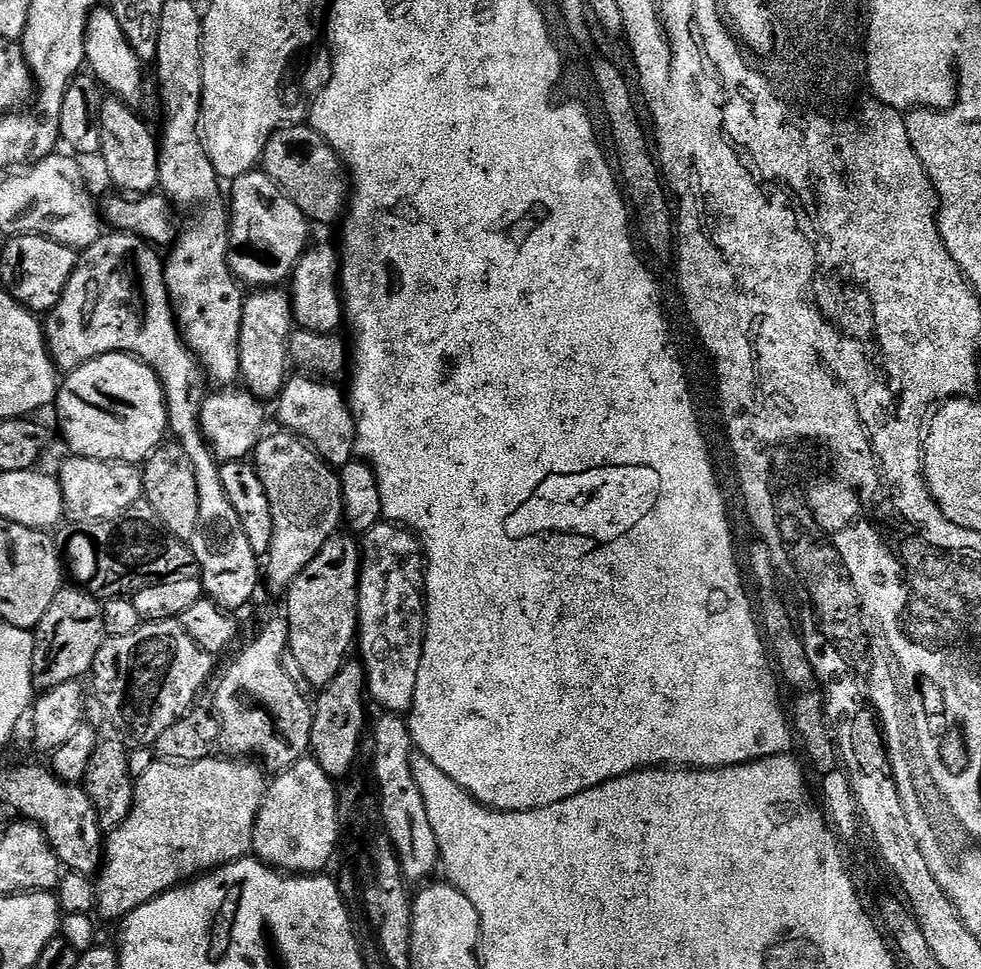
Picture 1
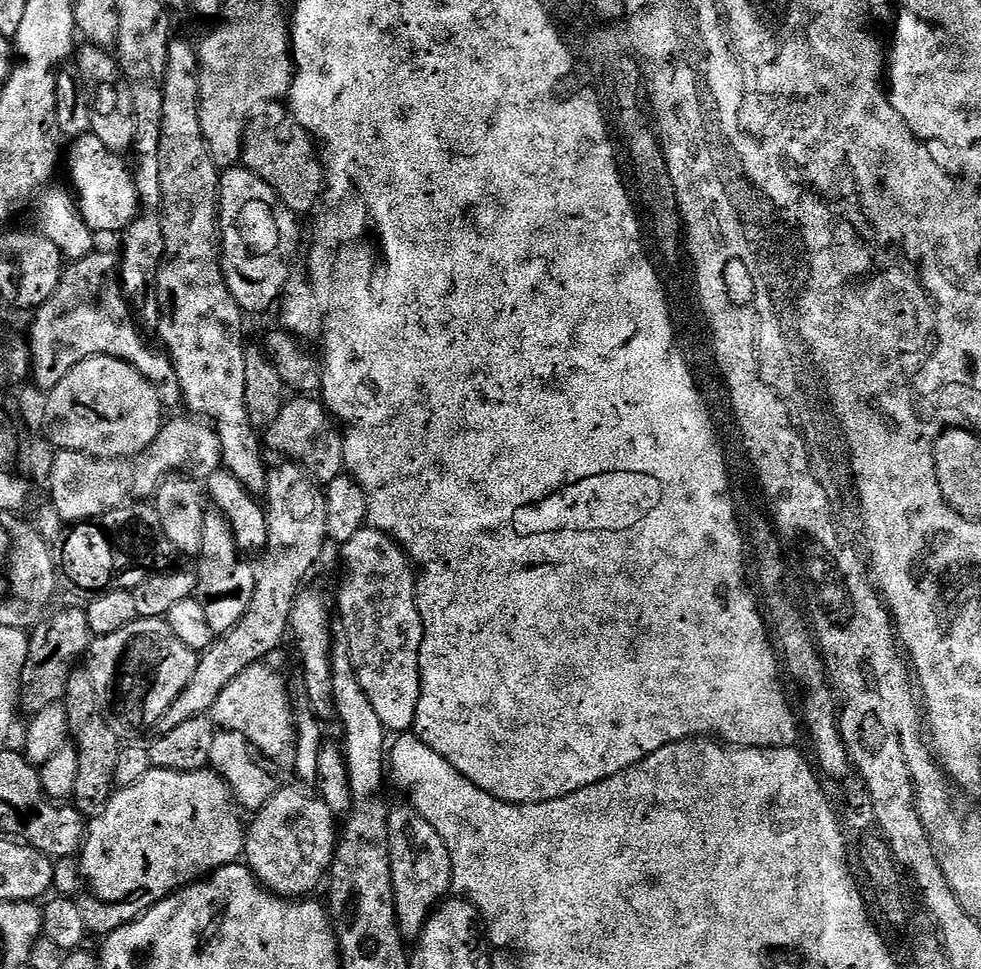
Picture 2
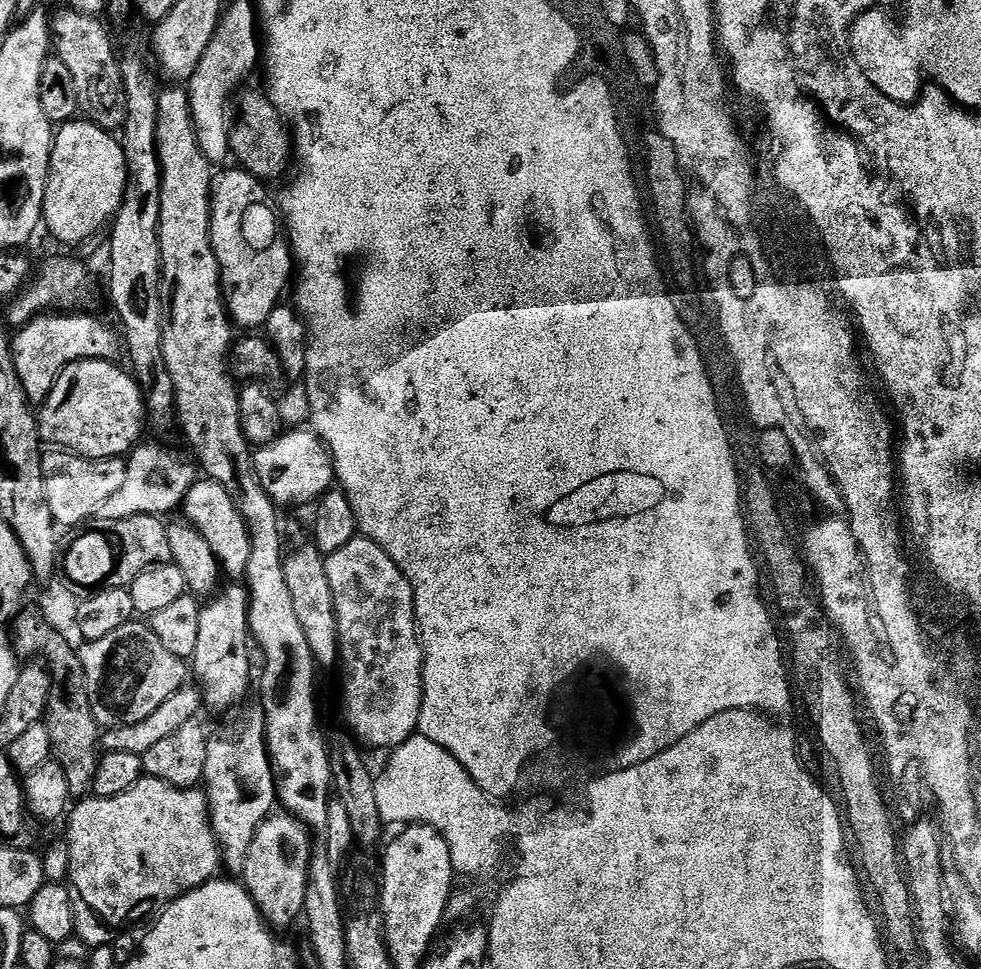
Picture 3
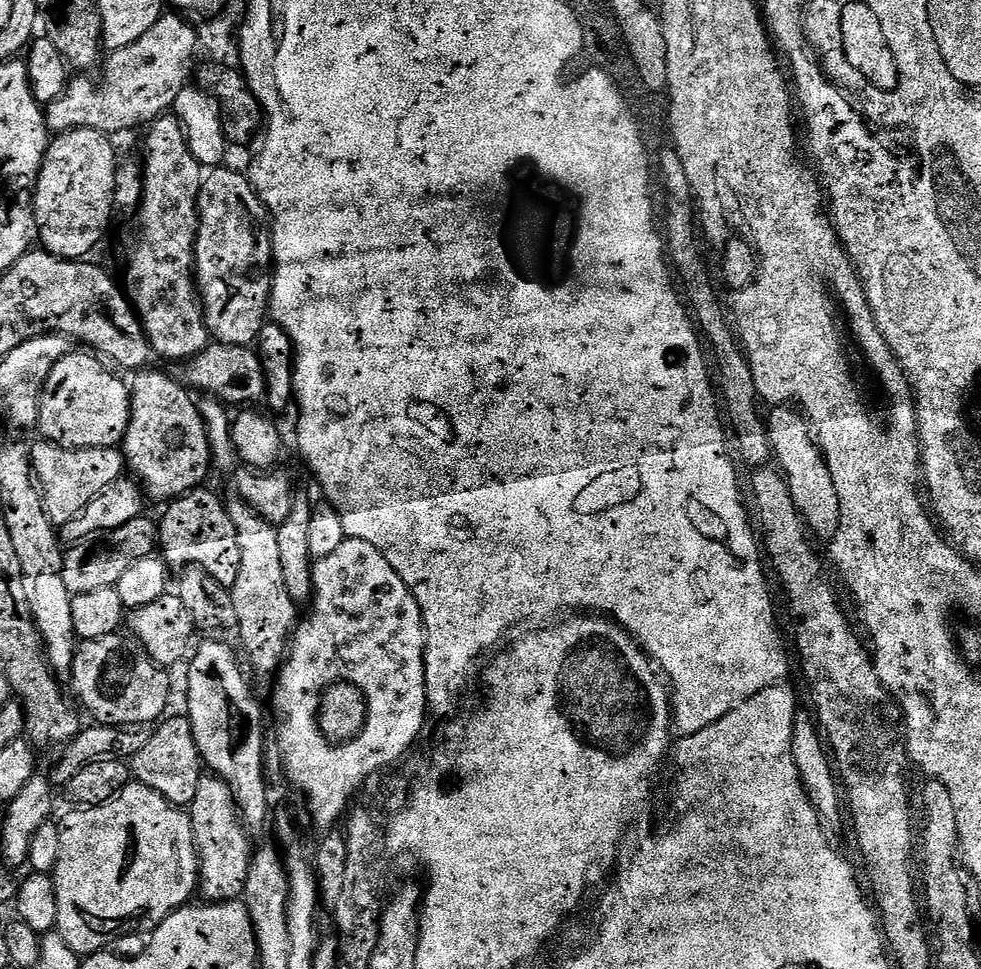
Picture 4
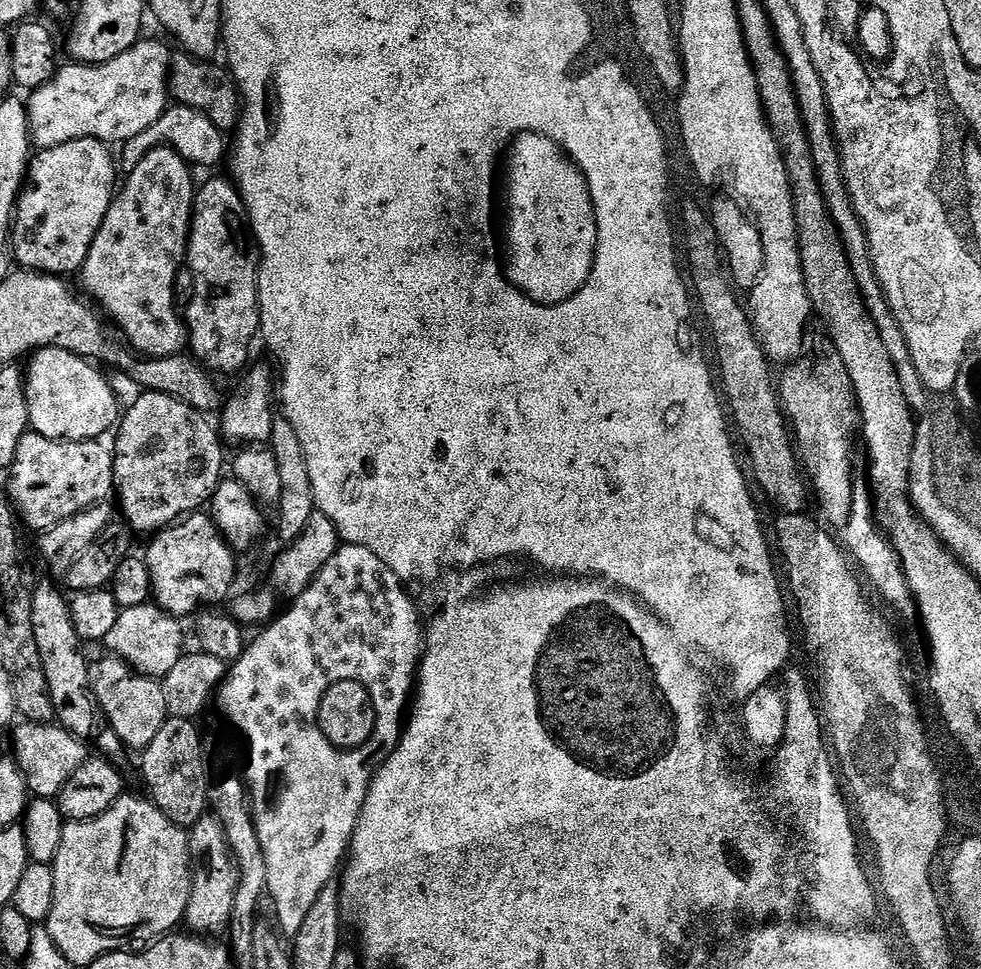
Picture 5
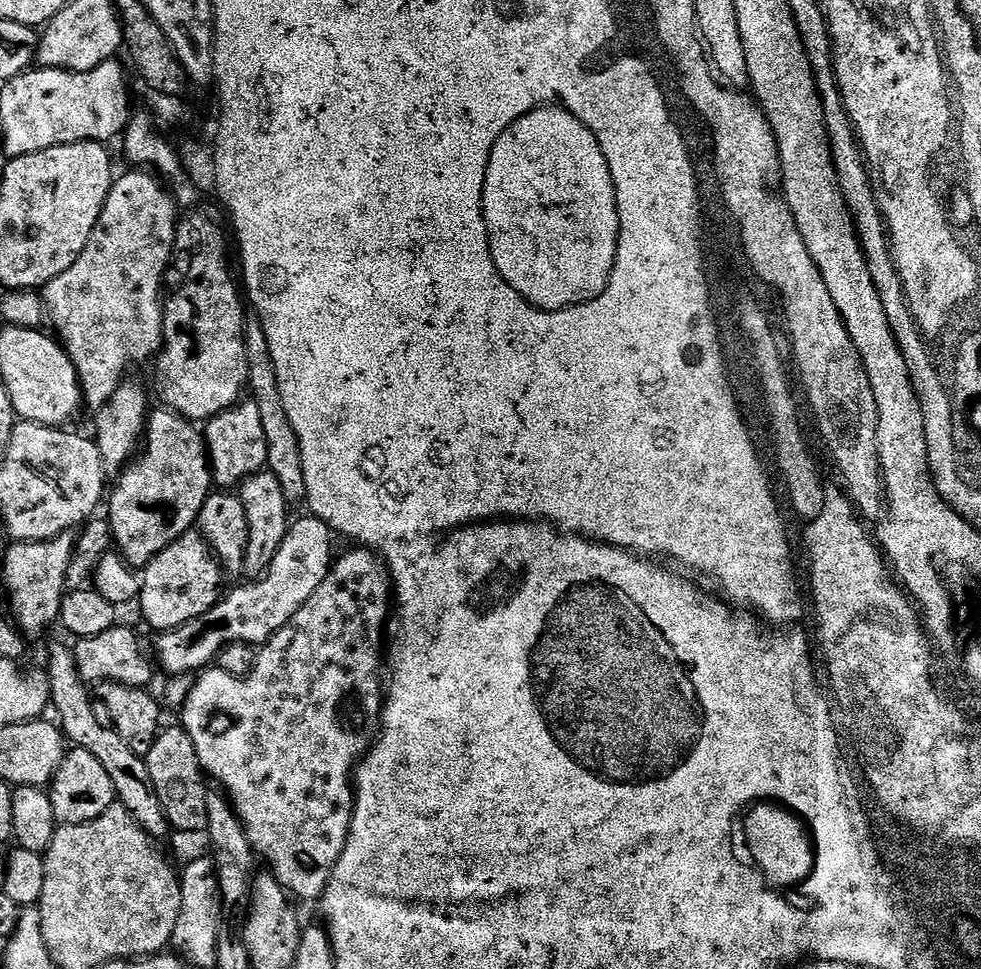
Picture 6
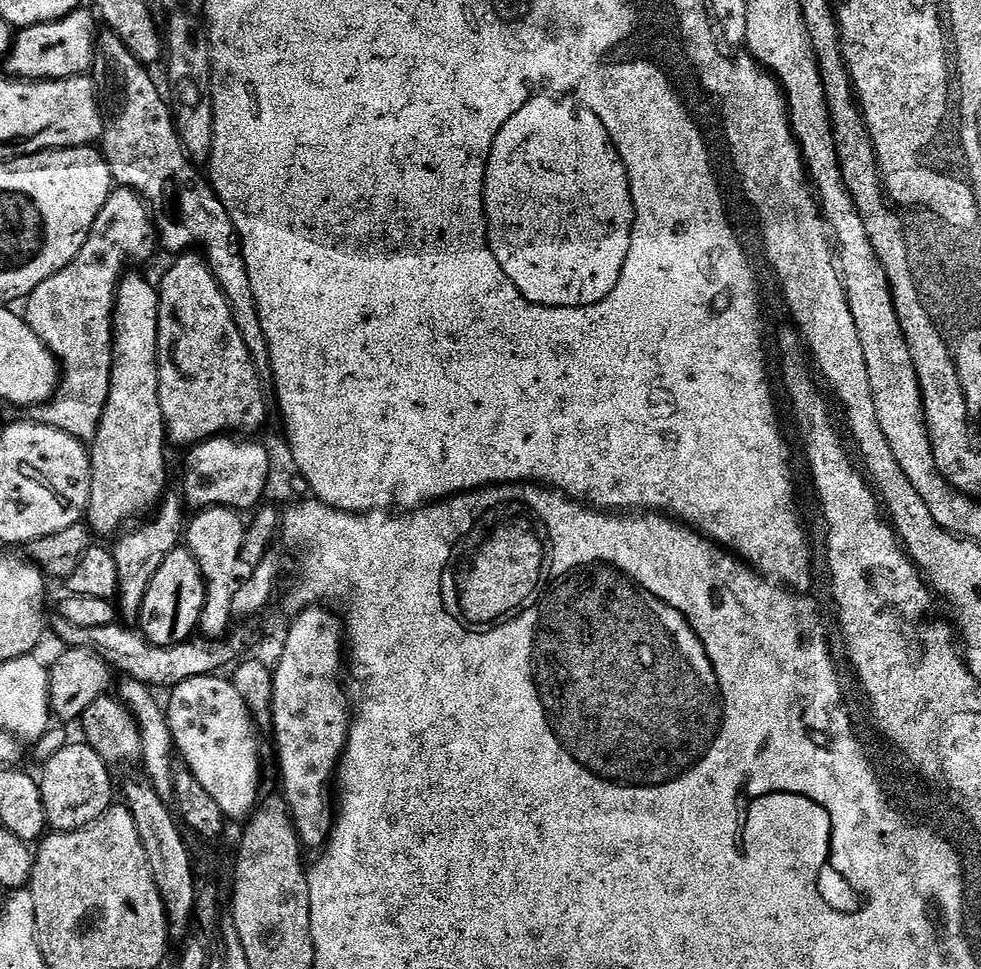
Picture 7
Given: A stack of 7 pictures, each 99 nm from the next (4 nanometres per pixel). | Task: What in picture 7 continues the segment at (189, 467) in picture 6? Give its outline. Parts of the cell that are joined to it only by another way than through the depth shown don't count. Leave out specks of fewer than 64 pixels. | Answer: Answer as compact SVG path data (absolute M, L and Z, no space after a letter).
M165 495L155 511L139 521L141 524L137 528L129 527L115 537L116 545L111 545L110 551L118 566L115 599L118 601L118 612L121 617L139 617L142 602L146 598L146 590L150 590L150 582L154 582L154 574L158 574L162 562L166 562L166 554L181 547L182 537L186 532L184 512L186 513L186 505L179 495Z

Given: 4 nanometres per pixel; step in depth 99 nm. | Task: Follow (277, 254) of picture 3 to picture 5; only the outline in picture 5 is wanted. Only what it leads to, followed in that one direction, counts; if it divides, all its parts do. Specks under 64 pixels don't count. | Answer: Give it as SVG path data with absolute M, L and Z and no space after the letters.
M228 178L208 180L204 185L201 183L196 190L196 201L192 204L192 226L188 229L186 268L192 271L193 284L188 316L186 312L186 344L191 355L213 374L239 373L249 363L248 351L252 348L252 339L257 339L260 331L257 267L258 252L254 247L254 237L248 223L248 212L244 209L235 183Z

